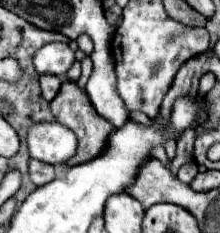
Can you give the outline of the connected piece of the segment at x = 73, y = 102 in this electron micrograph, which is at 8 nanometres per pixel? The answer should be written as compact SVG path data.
M64 80L60 92L58 92L56 98L50 102L50 106L52 106L52 114L56 116L56 120L58 120L60 124L68 126L68 128L76 134L76 138L78 138L78 152L76 152L76 156L72 158L72 162L68 162L68 166L82 164L82 162L88 162L90 158L98 156L100 150L102 150L104 144L106 144L108 134L114 130L114 126L108 124L104 118L100 118L100 116L96 114L96 108L92 106L92 102L88 102L88 96L84 94L84 90L82 90L76 82Z

